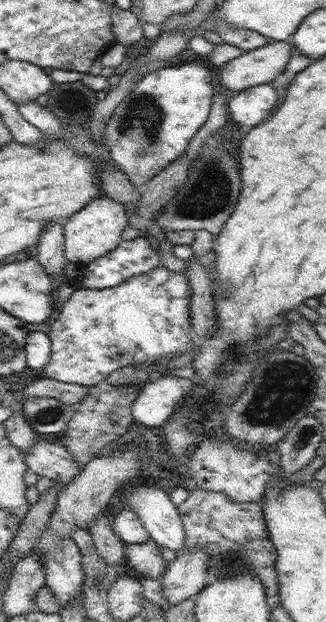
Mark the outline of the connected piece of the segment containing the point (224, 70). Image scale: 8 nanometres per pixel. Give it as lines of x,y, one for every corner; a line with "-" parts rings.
271,40
271,43
243,52
231,62
219,66
219,84
237,94
249,87
271,83
284,73
294,52
290,40

